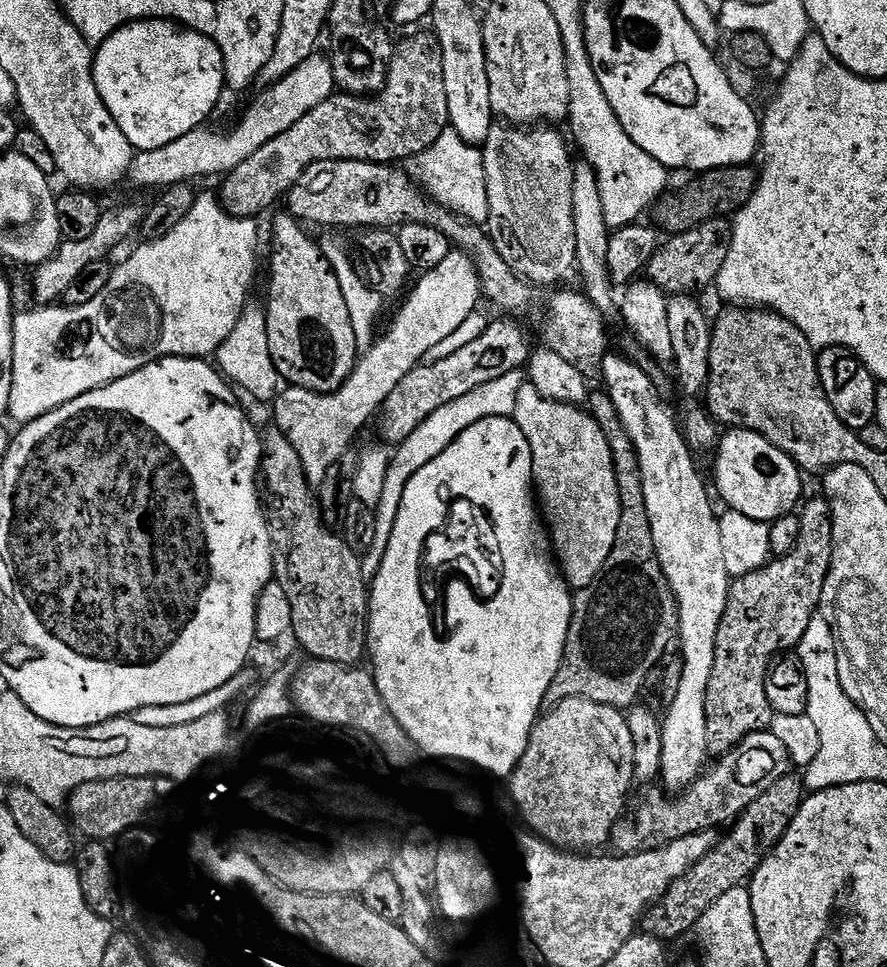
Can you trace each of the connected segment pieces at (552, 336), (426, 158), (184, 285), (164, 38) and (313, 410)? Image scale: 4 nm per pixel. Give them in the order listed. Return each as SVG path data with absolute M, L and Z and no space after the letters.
M583 291L556 292L552 296L552 305L544 316L543 347L554 350L556 354L566 358L576 369L584 373L585 377L601 371L604 357L609 351L608 332L604 329L605 313L593 306Z
M445 130L434 146L410 157L406 161L406 171L443 208L459 212L475 224L483 225L487 221L490 198L486 194L483 151L475 144L467 144L456 132Z
M197 195L190 214L186 214L186 218L182 218L182 222L178 222L178 226L174 226L174 230L170 230L165 236L156 236L144 242L148 244L134 249L132 256L126 257L121 264L117 263L113 267L110 282L106 286L106 290L102 290L102 294L98 294L98 298L90 298L90 302L73 308L67 306L36 306L33 307L33 312L17 311L13 322L14 382L10 390L10 406L8 407L11 419L20 420L19 422L36 420L42 414L78 398L90 390L100 388L104 384L113 384L118 378L128 376L144 364L149 364L152 360L161 360L164 356L208 358L216 354L250 300L248 299L248 291L251 290L252 279L256 276L256 247L260 244L260 232L256 229L256 224L255 219L246 216L231 216L215 195Z
M153 18L150 20L133 20L130 24L123 24L118 31L110 34L110 38L106 38L106 42L102 42L95 49L92 61L92 73L94 74L94 82L98 86L98 94L102 94L102 102L106 102L106 110L110 110L114 122L118 122L122 134L126 134L126 138L132 143L133 149L142 152L146 150L158 150L158 146L166 146L170 142L182 138L182 134L190 134L190 130L201 127L207 121L204 119L215 110L216 103L220 100L220 95L226 92L222 50L218 50L218 46L213 40L206 38L206 34L195 32L194 29L186 28L174 20Z
M454 250L421 276L424 277L417 282L416 289L414 284L403 297L404 305L397 310L392 325L385 330L384 336L377 335L369 348L363 349L354 370L340 388L332 392L312 392L308 388L288 386L276 396L275 425L298 450L308 480L314 486L323 482L326 470L353 445L352 439L364 423L379 413L390 390L429 355L427 352L431 348L438 347L452 335L455 337L461 326L473 319L472 311L482 300L482 289L476 264L467 251Z

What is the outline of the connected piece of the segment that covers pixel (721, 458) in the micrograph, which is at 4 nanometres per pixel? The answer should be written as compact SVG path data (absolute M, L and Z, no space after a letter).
M734 428L725 433L719 437L714 457L716 488L728 503L727 507L738 514L746 514L746 518L765 522L789 515L805 495L802 469L786 453L778 450L778 446L762 438L762 434L748 428Z

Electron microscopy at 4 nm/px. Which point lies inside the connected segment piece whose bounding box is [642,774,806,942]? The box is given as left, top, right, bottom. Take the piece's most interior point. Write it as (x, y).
(732, 862)

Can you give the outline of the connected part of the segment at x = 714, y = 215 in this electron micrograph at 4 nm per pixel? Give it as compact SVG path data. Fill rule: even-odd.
M735 164L729 168L711 168L708 172L701 172L685 188L677 192L665 191L655 201L650 216L655 227L664 234L689 232L696 224L735 217L750 202L756 189L758 172L755 167L746 164Z

